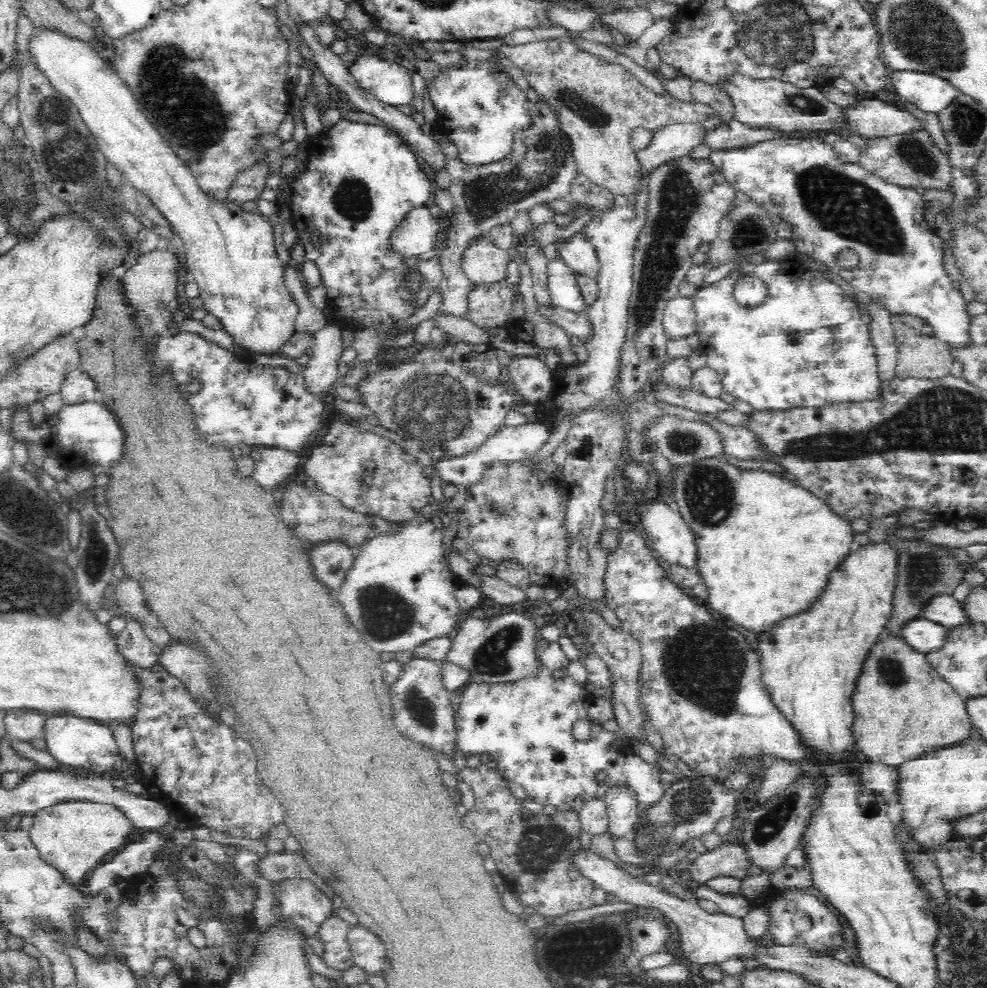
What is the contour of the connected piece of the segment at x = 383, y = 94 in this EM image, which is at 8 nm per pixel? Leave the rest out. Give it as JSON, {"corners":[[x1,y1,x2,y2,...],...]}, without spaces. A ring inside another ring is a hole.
{"corners":[[362,56,350,68,357,83,392,106,404,106,413,99,411,66,404,61,389,61,376,56]]}

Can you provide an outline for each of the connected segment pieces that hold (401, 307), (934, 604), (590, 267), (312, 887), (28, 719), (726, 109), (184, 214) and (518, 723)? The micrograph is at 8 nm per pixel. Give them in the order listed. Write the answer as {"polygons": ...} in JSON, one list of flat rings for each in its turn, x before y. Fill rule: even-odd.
{"polygons":[[[341,118,332,127,328,127,320,132,320,136,315,139,309,140,308,149,308,164,306,171,299,177,297,182,292,184,293,195,292,204,290,207,291,218,290,221,296,227,298,233,299,242,302,242,302,247,306,251,306,259,314,260,318,269,320,269,320,275,328,287,328,305,332,308,340,311,340,321,338,323,349,327,350,322,360,321,360,324,356,324,356,328,363,328,366,326,381,327,382,335,385,336,386,341,383,344,383,349,390,350,391,348,408,347,414,340,412,338,411,328,402,333,390,334,389,326,400,319,410,317,414,312,415,308,410,306,410,302,414,300,414,297,408,293,398,293,396,291,403,275,407,272,407,269,402,265,402,258,400,256,394,256,389,251,389,237,392,234,392,230,398,226,402,219,410,212,413,208,420,208,430,203,432,193,435,190,435,185,430,183,426,175,420,170,420,166,416,161,416,156,409,145,395,132,389,130,387,127,380,125,372,125,366,122,355,122,352,120,346,120]],[[941,596,932,600,930,607,923,614,928,620,947,628,947,630,967,627,969,616,955,596]],[[585,228,570,236,567,240,561,240,558,245,559,259,565,262,573,273,597,279,600,264,594,243,588,237]],[[293,878,293,879,290,879,290,880,279,881,279,882,278,882,278,890,275,890,275,888,274,888,274,891,278,891,278,895,279,895,280,897,282,897,282,899,283,899,283,912,286,913,287,916,290,916,290,917,291,917,291,920,294,920,296,924,303,925,303,933,305,934,306,937,309,937,309,936,311,937,311,936,317,934,317,933,319,932,319,928,321,927,321,924,322,924,328,917,332,917,332,910,333,910,334,907,333,907,333,905,332,905,332,900,331,900,331,898,328,897,326,894,324,894,324,893,321,891,321,889,319,889,319,888,318,888,312,881,310,881,310,880,300,879,300,878]],[[28,708,6,710,4,725,7,737,24,741,36,739,43,734,45,718,39,711]],[[690,80,693,100,711,105,724,121,733,118,735,106,731,94,723,87,712,86,698,80]],[[34,24,28,54,36,65,36,71,40,71,44,79,48,80,52,91,68,99,73,110,80,115,80,122,88,127,90,136,96,140,99,152,105,156,106,162,113,164,122,178,130,186,143,192,171,222,171,227,184,242,189,267,187,275,198,285,199,297,204,301,203,308,220,320,224,329,241,348,264,359,272,359,272,354,269,353,278,350,292,336,299,314,295,298,286,289,285,267,274,247,272,217,266,217,260,212,246,212,241,205,228,200,215,203,204,201,204,195,200,194,194,176,141,112,131,88,112,67,110,58,102,58,100,52,96,52,96,48,90,46,88,41,80,40,58,28]],[[541,639,538,641,537,653,543,662,543,669,526,680,502,684,467,683,464,686,460,704,455,710,458,749,462,756,468,760,470,757,488,752,490,759,498,763,497,770,506,781,524,787,527,799,544,805,553,804,559,810,568,810,577,797,583,801,593,797,603,799,606,792,617,785,624,785,636,792,639,808,660,800,665,792,665,786,659,777,661,770,637,756,632,742,624,738,620,732,607,732,600,723,592,723,588,716,588,708,592,706,594,697,568,674,568,664,571,661,560,649,560,644],[578,720,586,720,592,725,588,740,574,738,572,729],[600,770,604,770,608,775,603,782,596,777]]]}

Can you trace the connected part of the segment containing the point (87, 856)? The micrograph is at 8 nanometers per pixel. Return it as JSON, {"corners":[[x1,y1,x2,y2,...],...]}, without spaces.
{"corners":[[80,798,58,801,37,810,29,833,40,851,39,856,52,864,71,885,81,887,84,876,101,866,104,856,131,841,132,830,132,823,116,805]]}

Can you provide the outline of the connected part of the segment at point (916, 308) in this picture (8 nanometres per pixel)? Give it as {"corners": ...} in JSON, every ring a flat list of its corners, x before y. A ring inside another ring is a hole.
{"corners":[[788,135,775,136,774,138,769,137,768,140,762,140,746,148,712,151,708,156,708,162,712,164,716,170,720,171,720,174,724,176,726,182,732,186,733,189,737,188,742,192,747,192,752,199,766,208,773,218,778,216,781,220,792,223,794,235,792,236,791,241,797,252,812,256,814,260,820,260,824,265,828,265,829,272,840,275,848,282,848,284,850,284,850,286,854,287,857,293,862,292,868,294,868,299,872,300,874,303,882,304,890,311,892,316,907,313,908,315,921,317,924,322,932,326,933,336,947,342,947,344,951,344,951,346,966,346,966,344,971,344,970,337,968,337,968,333,966,333,970,316,967,314,965,300,959,289,955,289,952,286,953,280,948,276,948,272,944,269,944,241,936,235,934,228,928,225,926,216,924,215,926,204,922,201,921,195,914,191,914,188,904,188,903,186,892,184,887,180,882,180,871,172,864,170,860,163,843,163,838,159,836,153,832,150,832,147,816,136,807,138],[844,249,852,249,858,255,858,265,855,268,852,268,852,270,844,270,844,268,838,266,838,255]]}

